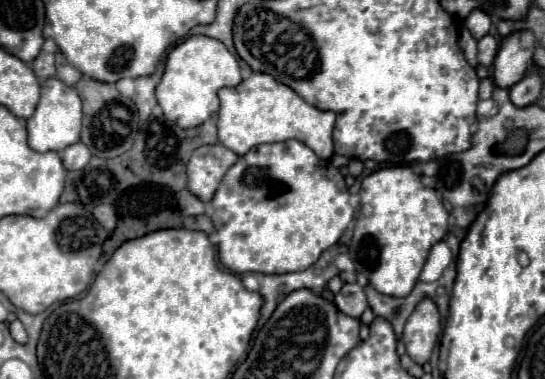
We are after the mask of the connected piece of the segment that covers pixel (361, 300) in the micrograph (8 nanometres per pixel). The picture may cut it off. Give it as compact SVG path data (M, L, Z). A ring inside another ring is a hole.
M344 283L334 297L334 303L342 313L350 317L360 317L362 311L368 307L364 289L358 283Z

